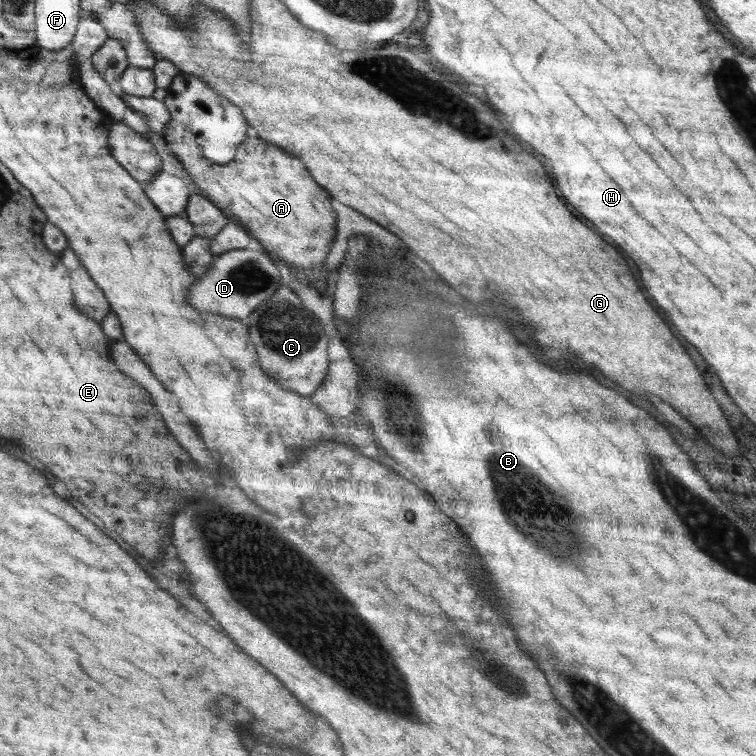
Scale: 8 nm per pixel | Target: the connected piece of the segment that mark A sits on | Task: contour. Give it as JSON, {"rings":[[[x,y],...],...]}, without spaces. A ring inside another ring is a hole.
{"rings":[[[170,120],[166,126],[157,126],[157,130],[164,137],[168,149],[176,155],[178,162],[182,163],[182,167],[186,169],[190,179],[198,187],[196,193],[210,199],[212,204],[220,208],[222,213],[228,217],[229,222],[238,223],[250,233],[250,236],[258,238],[264,248],[280,254],[280,258],[284,262],[298,266],[304,272],[318,274],[316,280],[312,280],[312,286],[318,286],[318,288],[324,286],[320,264],[324,262],[324,258],[332,246],[332,240],[336,236],[336,216],[330,208],[330,194],[322,186],[312,182],[312,176],[308,174],[308,170],[304,168],[305,164],[298,160],[297,156],[276,145],[266,143],[260,137],[252,137],[238,145],[234,159],[226,164],[216,164],[202,156],[194,135],[176,120]]]}

